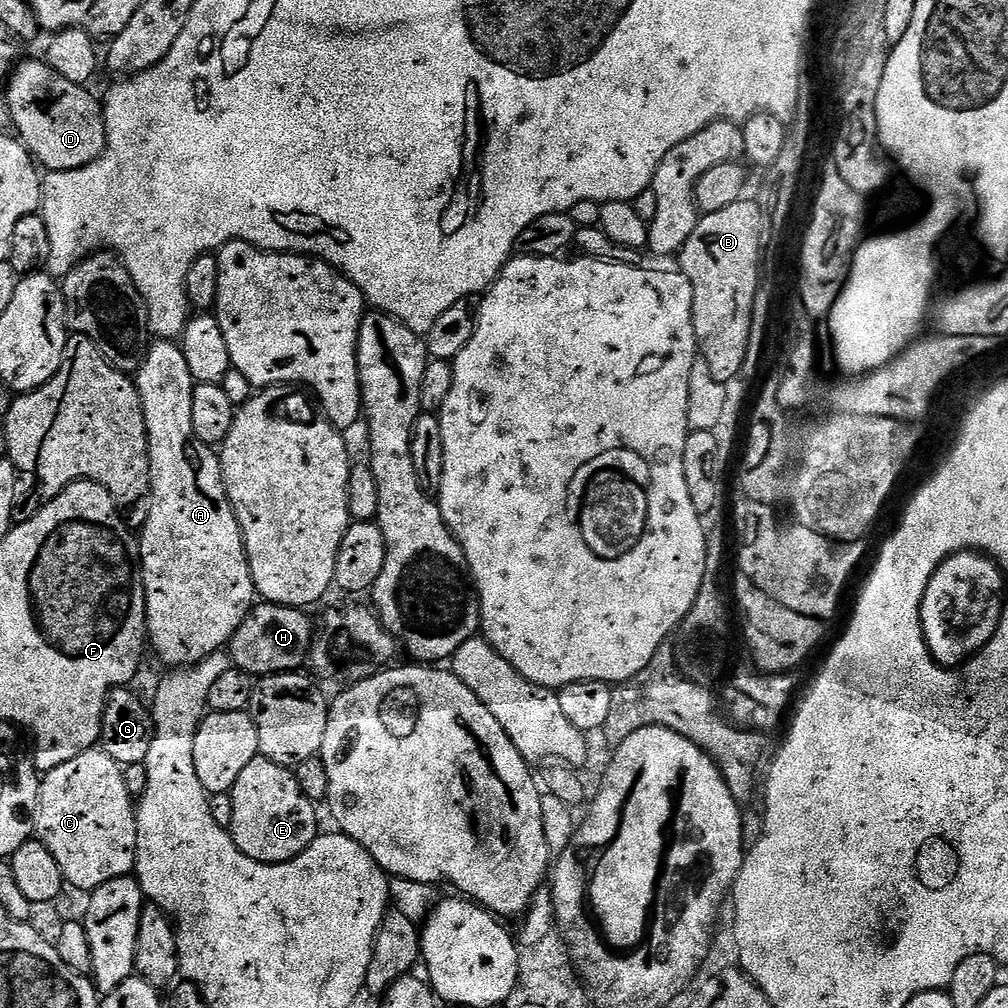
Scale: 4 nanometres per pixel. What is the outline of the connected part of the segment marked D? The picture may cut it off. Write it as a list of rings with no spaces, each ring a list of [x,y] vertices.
[[[21,59],[7,77],[6,91],[11,127],[32,159],[48,172],[69,172],[92,164],[104,152],[104,110],[83,84],[75,84],[43,59]]]

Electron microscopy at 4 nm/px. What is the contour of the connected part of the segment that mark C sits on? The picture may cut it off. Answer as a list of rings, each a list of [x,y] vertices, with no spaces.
[[[95,747],[88,752],[78,754],[78,758],[70,758],[70,762],[62,762],[62,766],[43,773],[40,782],[40,797],[38,798],[38,810],[36,811],[36,831],[34,836],[35,839],[42,842],[42,846],[46,846],[46,850],[50,850],[50,854],[54,854],[54,862],[58,862],[58,870],[62,870],[65,881],[71,887],[73,884],[74,887],[81,888],[84,894],[95,892],[98,886],[106,886],[106,882],[114,882],[114,878],[132,876],[136,870],[138,830],[136,829],[136,804],[134,803],[134,797],[126,790],[124,768],[118,762],[114,762],[114,758],[110,758],[110,754],[106,754],[99,747]]]

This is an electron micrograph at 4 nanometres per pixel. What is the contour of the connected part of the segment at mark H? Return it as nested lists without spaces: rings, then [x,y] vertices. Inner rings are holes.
[[[257,603],[226,645],[233,665],[254,678],[277,676],[279,672],[303,669],[314,635],[314,620],[312,624],[308,614],[307,611],[288,608],[284,604]]]

